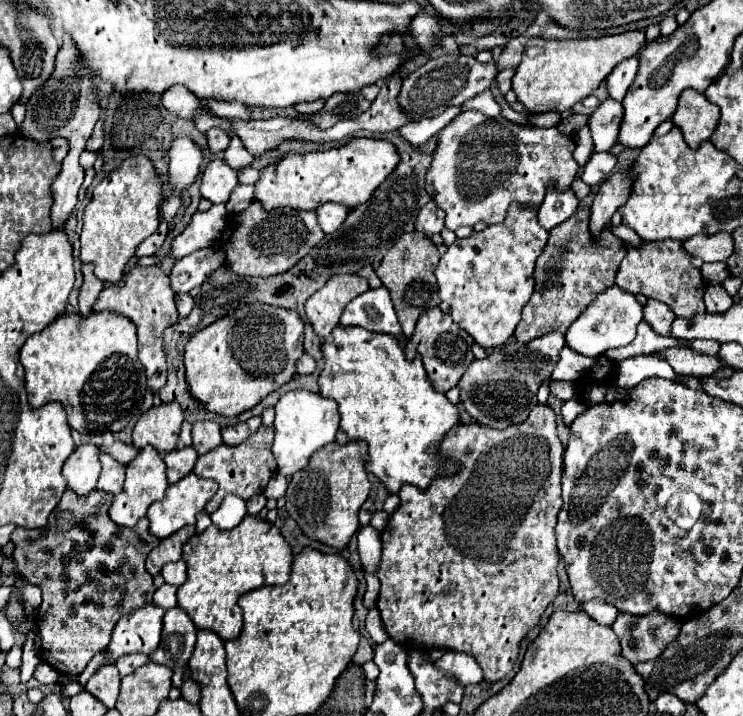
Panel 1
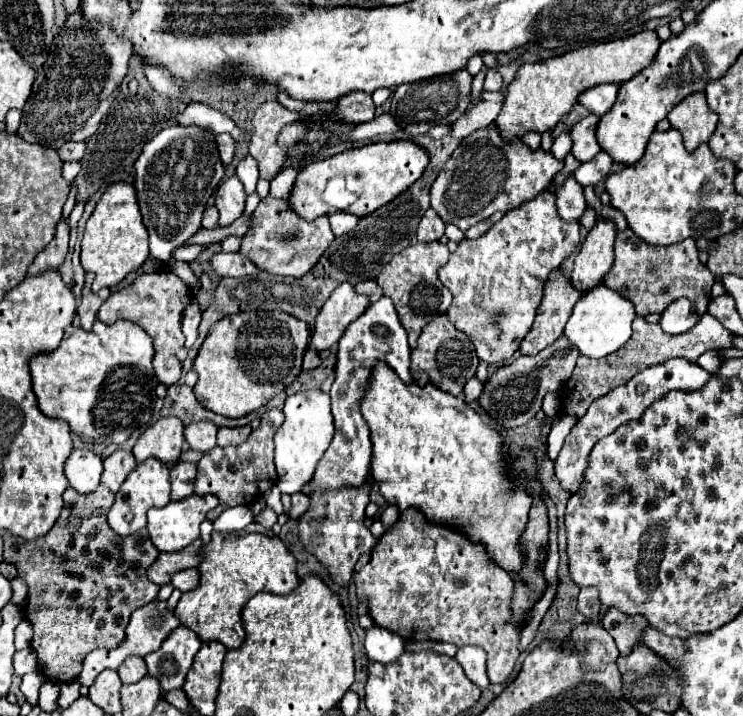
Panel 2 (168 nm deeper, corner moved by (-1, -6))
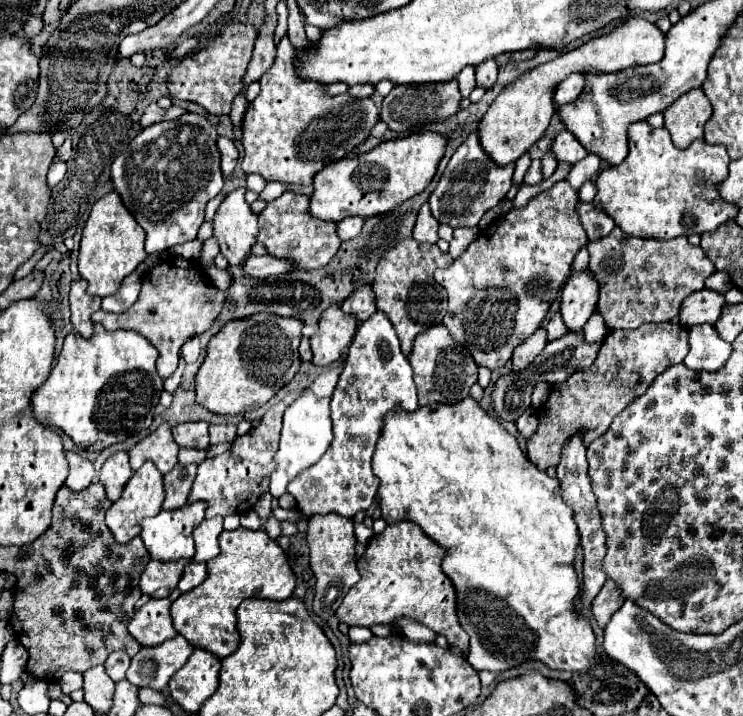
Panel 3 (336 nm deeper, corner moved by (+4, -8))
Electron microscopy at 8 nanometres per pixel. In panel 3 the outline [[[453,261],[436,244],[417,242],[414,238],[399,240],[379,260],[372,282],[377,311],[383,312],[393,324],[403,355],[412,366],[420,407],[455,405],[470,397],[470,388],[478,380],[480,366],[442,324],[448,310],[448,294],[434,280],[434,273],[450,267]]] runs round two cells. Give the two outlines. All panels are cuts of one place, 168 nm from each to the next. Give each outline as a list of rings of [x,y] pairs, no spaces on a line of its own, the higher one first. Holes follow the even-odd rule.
[[[410,238],[396,241],[377,264],[372,282],[376,308],[393,324],[406,357],[411,354],[412,344],[418,334],[443,323],[448,310],[448,294],[434,280],[434,273],[450,267],[453,261],[453,257],[441,252],[436,244],[425,244]]]
[[[442,323],[416,336],[408,360],[414,373],[420,407],[436,409],[438,405],[455,405],[470,397],[470,388],[478,380],[477,369],[480,366],[467,348],[452,338]]]

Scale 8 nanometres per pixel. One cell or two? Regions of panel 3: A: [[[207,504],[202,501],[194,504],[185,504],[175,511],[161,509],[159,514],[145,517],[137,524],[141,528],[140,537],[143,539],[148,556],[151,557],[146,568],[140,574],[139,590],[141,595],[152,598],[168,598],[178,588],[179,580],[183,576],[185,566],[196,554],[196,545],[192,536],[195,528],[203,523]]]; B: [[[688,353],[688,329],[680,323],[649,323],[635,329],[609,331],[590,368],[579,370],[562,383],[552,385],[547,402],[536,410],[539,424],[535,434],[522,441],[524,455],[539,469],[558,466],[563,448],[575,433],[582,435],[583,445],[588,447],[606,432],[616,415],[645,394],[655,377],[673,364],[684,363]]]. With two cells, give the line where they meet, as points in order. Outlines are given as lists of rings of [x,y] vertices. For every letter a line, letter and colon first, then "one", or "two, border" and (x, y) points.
A: two, border (151, 560), (155, 559), (161, 562), (181, 558), (189, 560)
B: one

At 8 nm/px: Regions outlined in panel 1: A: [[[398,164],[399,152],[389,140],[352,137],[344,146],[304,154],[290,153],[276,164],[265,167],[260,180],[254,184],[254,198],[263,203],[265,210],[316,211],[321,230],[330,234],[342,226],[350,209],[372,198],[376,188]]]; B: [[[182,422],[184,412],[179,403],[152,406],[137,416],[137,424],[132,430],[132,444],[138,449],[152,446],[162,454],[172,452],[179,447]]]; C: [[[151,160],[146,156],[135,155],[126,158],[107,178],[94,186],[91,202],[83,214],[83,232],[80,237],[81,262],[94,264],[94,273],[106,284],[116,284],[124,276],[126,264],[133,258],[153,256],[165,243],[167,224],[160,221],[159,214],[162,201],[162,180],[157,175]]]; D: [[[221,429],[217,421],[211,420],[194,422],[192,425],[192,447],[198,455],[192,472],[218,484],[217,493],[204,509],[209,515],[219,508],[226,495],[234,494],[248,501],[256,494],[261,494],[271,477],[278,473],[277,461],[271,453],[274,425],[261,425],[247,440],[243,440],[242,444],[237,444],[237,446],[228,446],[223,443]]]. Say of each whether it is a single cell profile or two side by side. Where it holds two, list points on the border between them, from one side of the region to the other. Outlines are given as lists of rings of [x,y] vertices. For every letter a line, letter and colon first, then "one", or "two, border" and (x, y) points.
A: two, border (349, 209), (341, 203), (328, 201), (315, 210)
B: one
C: two, border (160, 221), (158, 226), (134, 250), (134, 256)
D: two, border (222, 443), (210, 449), (198, 455)

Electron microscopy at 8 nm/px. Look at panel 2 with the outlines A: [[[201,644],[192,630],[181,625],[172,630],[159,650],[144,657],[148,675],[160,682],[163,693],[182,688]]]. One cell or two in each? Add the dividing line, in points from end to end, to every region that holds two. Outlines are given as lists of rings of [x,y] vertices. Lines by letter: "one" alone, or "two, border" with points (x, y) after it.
A: one

